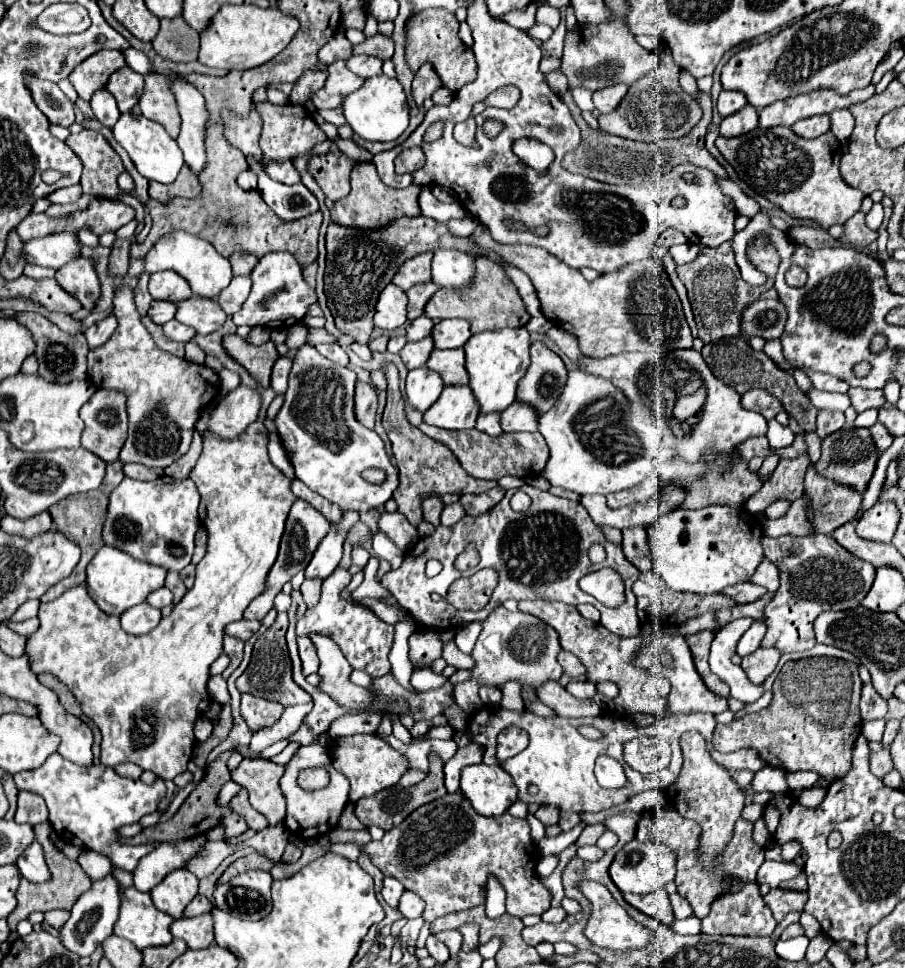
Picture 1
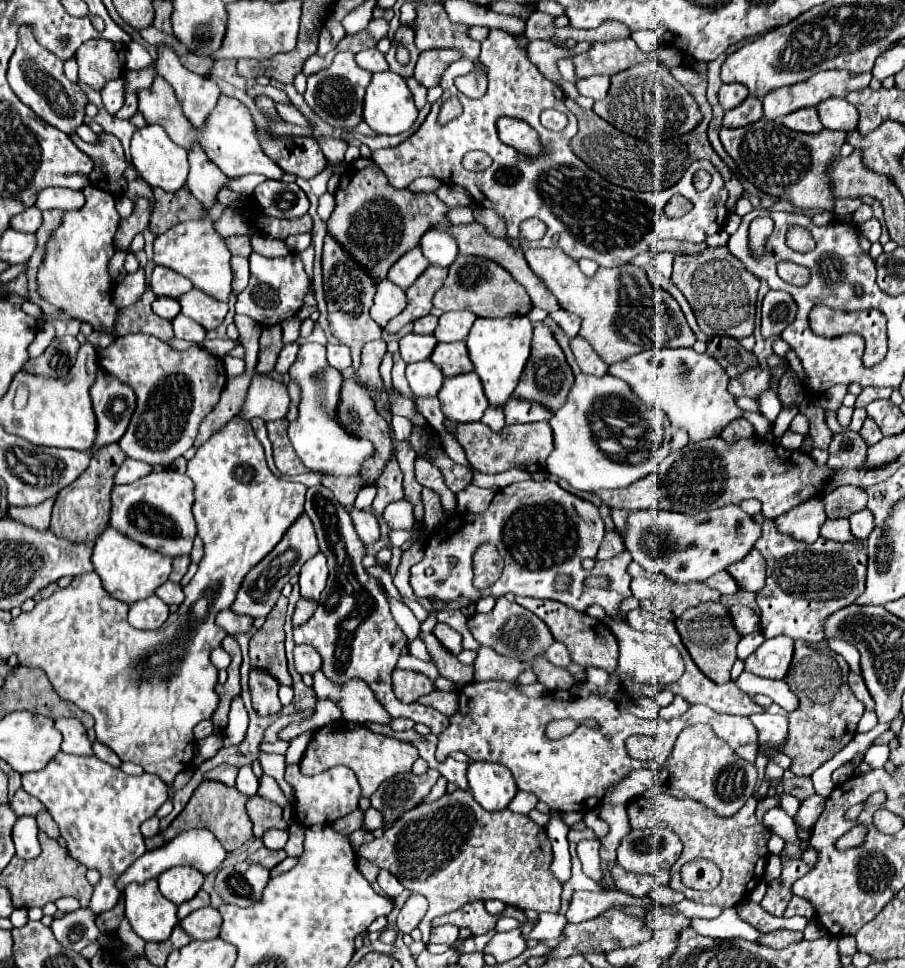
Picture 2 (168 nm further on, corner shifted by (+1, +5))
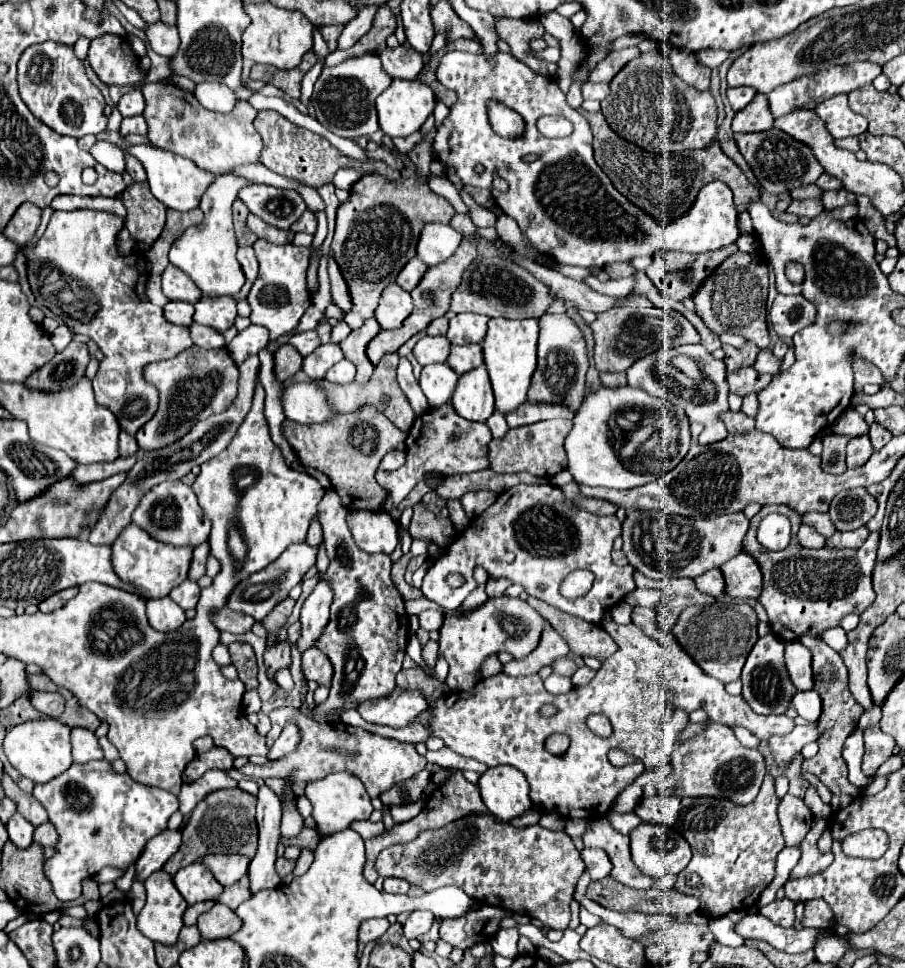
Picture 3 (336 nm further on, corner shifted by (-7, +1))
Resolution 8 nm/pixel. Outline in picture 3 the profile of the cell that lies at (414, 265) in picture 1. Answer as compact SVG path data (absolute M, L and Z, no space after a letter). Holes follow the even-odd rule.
M414 257L414 259L410 259L410 261L406 263L406 267L400 271L396 283L398 283L404 291L412 291L412 289L420 283L420 279L424 277L426 271L428 271L426 263L422 263L418 257Z

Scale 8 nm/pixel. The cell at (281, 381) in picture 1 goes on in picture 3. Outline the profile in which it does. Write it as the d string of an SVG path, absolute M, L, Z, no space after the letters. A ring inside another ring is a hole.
M304 331L304 333L294 335L294 337L290 339L290 343L298 349L298 353L300 353L302 357L306 357L306 355L310 355L310 353L320 345L320 339L318 339L316 331Z

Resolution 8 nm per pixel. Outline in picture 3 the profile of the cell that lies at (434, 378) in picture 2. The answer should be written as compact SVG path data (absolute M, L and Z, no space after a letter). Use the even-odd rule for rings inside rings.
M426 365L420 375L420 387L430 403L430 407L440 407L452 399L458 375L446 365Z

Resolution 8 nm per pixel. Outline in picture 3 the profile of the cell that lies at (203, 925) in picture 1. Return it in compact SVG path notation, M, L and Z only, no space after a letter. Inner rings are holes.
M216 903L210 911L198 917L198 929L204 939L232 937L240 929L240 925L242 921L236 917L236 913L222 903Z

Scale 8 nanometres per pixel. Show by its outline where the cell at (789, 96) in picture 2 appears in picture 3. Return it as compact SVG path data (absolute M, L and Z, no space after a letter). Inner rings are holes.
M850 63L848 67L830 67L826 71L820 71L818 75L822 77L802 77L802 79L794 79L782 87L776 87L774 91L768 93L768 101L770 101L770 111L774 117L782 117L786 113L792 113L796 109L802 109L804 105L808 107L810 103L820 103L826 101L830 97L842 95L842 93L850 93L854 89L860 89L864 85L870 85L878 75L882 73L882 67L872 65L872 63Z

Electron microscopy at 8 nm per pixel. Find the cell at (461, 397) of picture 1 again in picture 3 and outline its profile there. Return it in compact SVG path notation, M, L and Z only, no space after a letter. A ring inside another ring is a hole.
M484 365L458 379L452 395L452 407L468 421L486 421L494 413L492 385Z

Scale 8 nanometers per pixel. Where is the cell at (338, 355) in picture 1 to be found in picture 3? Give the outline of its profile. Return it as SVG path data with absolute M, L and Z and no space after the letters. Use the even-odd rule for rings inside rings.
M342 359L334 367L330 367L330 371L326 373L326 379L332 383L352 383L354 375L356 375L354 363L350 363L348 359Z

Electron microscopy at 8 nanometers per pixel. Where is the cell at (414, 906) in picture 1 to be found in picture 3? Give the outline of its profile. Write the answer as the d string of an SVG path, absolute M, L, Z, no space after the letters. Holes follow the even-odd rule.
M414 911L404 923L406 939L416 939L428 933L428 929L432 927L432 921L434 921L434 915L430 911Z

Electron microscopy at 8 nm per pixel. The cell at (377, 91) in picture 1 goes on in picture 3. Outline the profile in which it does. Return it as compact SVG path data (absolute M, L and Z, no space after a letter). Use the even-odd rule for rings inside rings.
M394 79L392 85L376 99L380 129L394 137L408 137L418 131L434 109L434 91L414 79Z

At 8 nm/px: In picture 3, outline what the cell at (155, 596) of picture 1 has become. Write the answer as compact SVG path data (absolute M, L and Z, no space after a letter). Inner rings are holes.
M186 579L184 583L180 583L178 587L174 587L170 591L170 599L176 601L184 611L194 609L196 603L198 603L198 599L200 599L200 587L194 581Z

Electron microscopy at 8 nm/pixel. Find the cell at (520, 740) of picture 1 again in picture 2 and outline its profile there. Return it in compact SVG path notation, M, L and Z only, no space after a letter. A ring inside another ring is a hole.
M472 763L468 767L468 783L474 799L486 811L506 809L518 791L510 769L500 763Z

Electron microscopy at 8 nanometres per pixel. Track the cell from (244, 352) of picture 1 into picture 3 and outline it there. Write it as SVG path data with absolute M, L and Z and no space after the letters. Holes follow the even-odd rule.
M290 343L280 345L274 351L274 375L280 383L290 379L300 367L302 367L302 357L298 357L298 351Z

